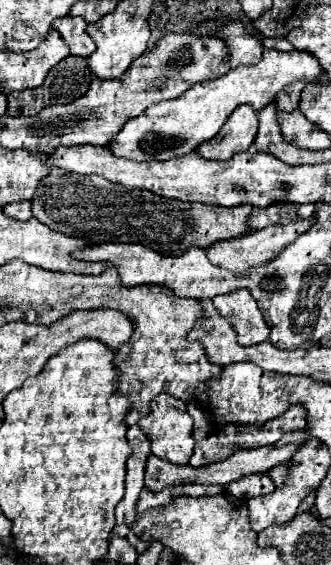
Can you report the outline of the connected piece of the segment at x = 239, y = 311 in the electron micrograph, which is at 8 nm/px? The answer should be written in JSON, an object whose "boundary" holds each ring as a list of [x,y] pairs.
{"boundary":[[[247,288],[235,290],[231,294],[215,296],[213,304],[217,306],[219,314],[231,322],[237,332],[237,340],[243,346],[261,344],[269,338],[269,328],[263,314],[257,308],[255,298]]]}

